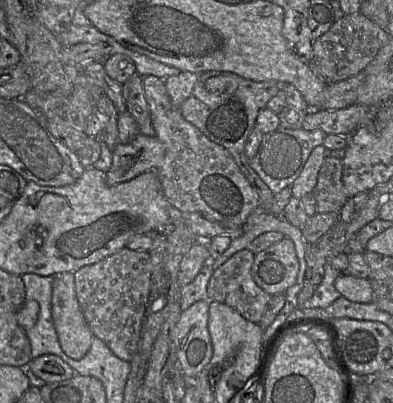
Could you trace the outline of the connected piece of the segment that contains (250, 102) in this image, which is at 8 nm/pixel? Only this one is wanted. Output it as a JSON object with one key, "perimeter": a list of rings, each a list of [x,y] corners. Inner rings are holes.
{"perimeter":[[[205,71],[198,73],[199,79],[196,82],[191,95],[180,105],[180,111],[182,116],[195,127],[197,127],[204,135],[206,135],[211,141],[223,146],[227,149],[235,160],[241,172],[244,174],[246,179],[251,184],[257,197],[259,198],[260,205],[264,207],[270,207],[273,203],[274,193],[265,184],[265,182],[260,178],[256,171],[250,166],[250,160],[245,154],[245,143],[246,140],[255,126],[257,116],[259,113],[267,107],[267,103],[271,98],[273,98],[280,90],[281,84],[276,81],[253,81],[243,78],[230,71]],[[217,76],[230,76],[235,79],[238,86],[233,93],[213,93],[206,89],[205,82],[209,78]]]}

